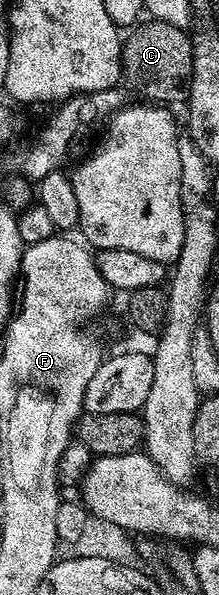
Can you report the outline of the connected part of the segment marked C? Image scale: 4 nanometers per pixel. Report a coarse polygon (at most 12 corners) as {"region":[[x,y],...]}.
{"region":[[154,18],[120,49],[122,75],[156,105],[185,98],[192,41]]}

